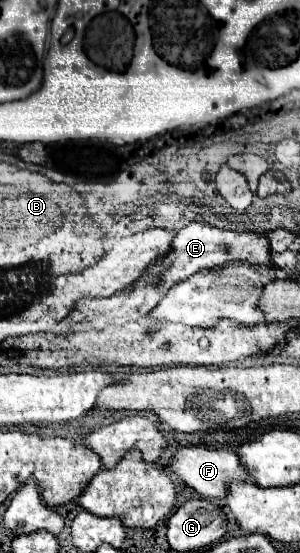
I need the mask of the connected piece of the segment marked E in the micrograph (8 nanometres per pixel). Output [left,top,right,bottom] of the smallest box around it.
[64,223,270,331]

